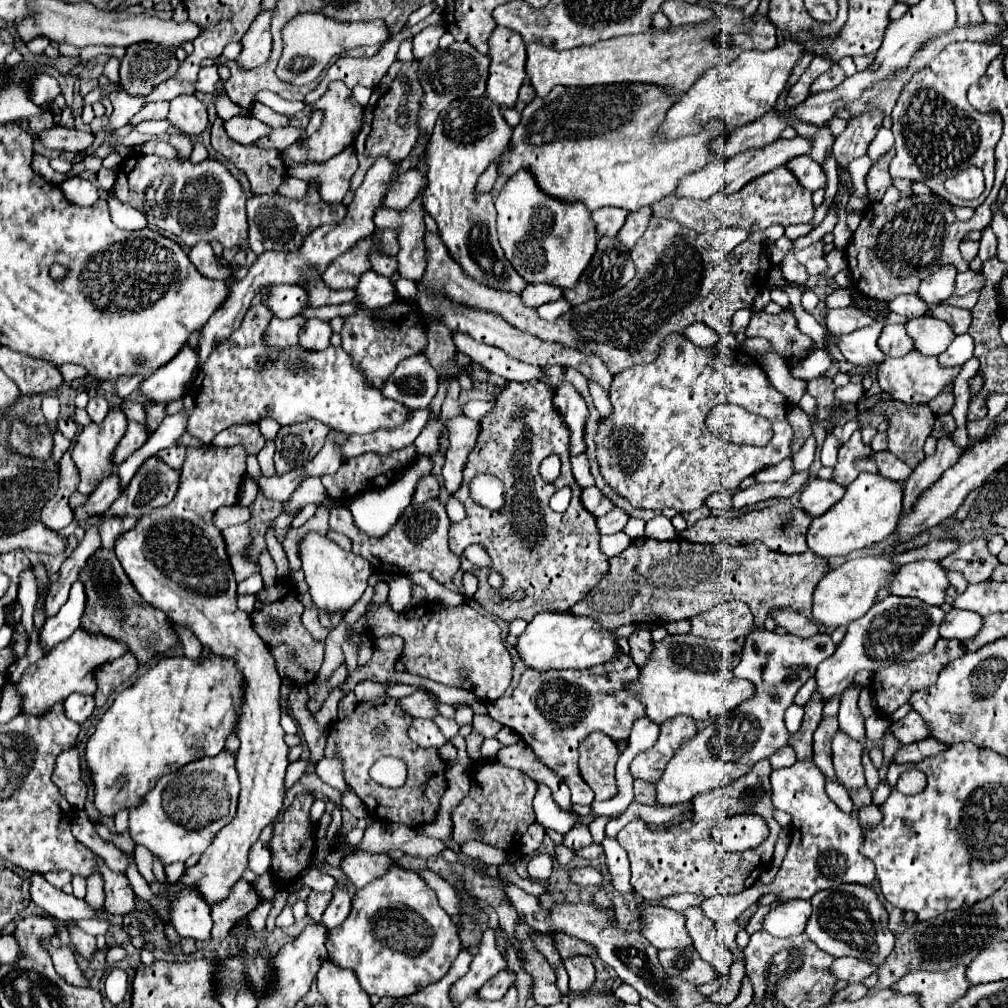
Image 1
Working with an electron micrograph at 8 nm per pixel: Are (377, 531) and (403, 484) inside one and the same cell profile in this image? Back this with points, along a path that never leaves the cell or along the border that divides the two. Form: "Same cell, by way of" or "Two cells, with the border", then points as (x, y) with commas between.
Same cell, by way of (383, 508)

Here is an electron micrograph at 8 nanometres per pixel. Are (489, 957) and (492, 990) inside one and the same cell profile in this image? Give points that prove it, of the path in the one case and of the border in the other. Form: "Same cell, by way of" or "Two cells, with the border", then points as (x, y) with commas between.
Two cells, with the border (478, 993), (487, 980), (490, 980), (497, 972), (508, 967)

